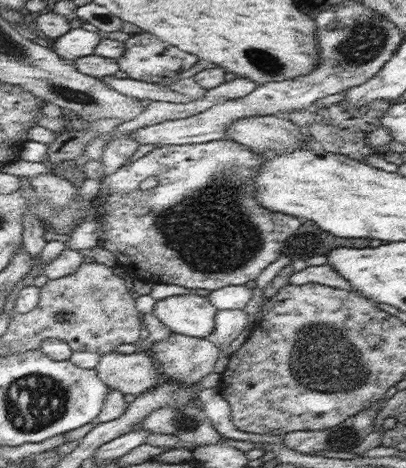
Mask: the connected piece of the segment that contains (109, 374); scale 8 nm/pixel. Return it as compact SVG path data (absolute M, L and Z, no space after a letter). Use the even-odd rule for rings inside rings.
M111 351L100 355L95 369L107 386L120 390L123 395L139 395L164 379L151 353L146 351L133 354Z

